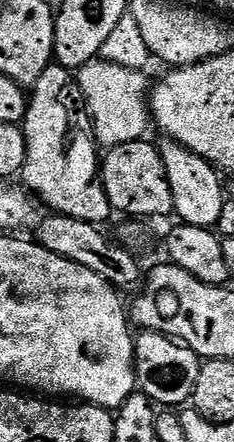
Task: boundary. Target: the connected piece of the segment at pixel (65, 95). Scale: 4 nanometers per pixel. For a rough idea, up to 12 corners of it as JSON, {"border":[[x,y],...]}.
{"border":[[52,64],[21,127],[22,185],[56,215],[103,225],[90,113]]}

